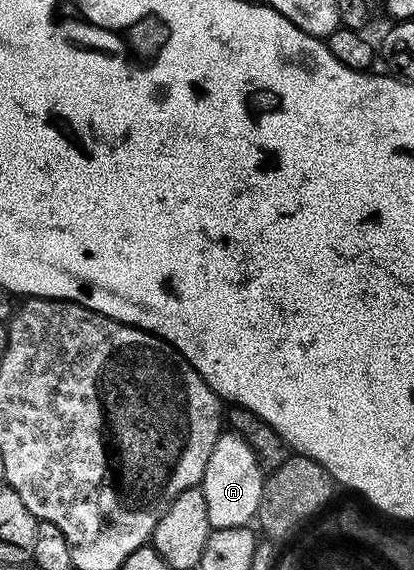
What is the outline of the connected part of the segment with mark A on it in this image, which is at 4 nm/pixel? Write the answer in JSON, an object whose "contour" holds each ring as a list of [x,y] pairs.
{"contour":[[[237,434],[219,436],[216,446],[212,446],[212,454],[205,468],[202,469],[200,485],[204,502],[208,506],[211,529],[247,527],[258,515],[263,481],[264,469],[259,466],[248,442],[244,442]]]}

